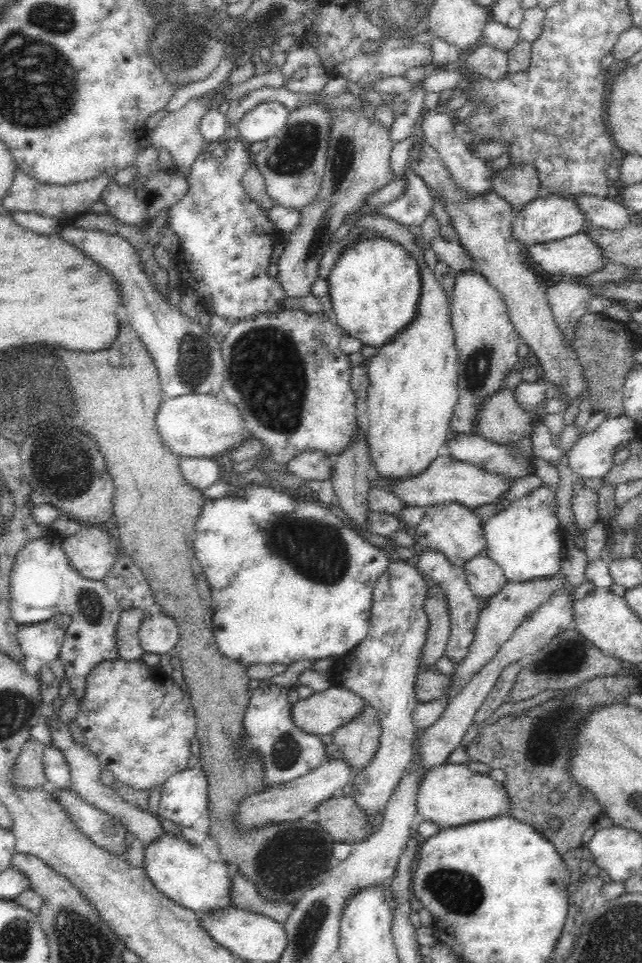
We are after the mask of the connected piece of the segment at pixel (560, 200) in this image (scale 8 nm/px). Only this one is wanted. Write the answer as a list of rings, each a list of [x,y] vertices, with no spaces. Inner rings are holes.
[[[562,195],[538,196],[532,202],[525,204],[516,214],[516,224],[512,226],[512,236],[523,244],[542,244],[560,240],[573,234],[585,231],[589,227],[582,209],[577,205],[575,198]]]

